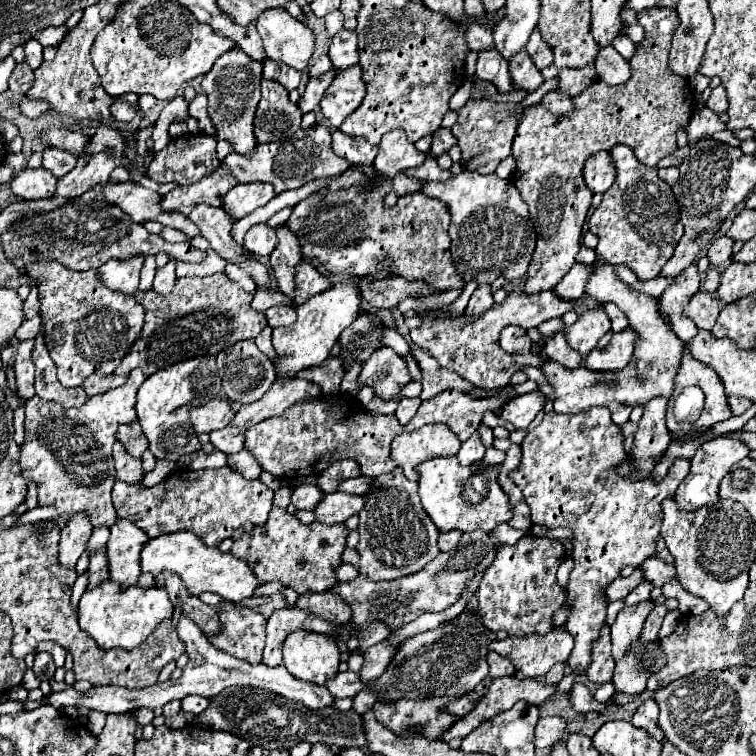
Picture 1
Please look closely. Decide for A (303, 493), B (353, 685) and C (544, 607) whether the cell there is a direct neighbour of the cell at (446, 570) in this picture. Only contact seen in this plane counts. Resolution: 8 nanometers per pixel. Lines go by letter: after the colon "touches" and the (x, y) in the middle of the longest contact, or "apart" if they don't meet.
A: apart
B: apart
C: touches (493, 559)

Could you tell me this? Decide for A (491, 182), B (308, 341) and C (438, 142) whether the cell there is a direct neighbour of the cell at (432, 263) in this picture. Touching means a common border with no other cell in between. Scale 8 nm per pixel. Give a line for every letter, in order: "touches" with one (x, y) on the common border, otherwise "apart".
A: touches (447, 232)
B: touches (377, 270)
C: apart

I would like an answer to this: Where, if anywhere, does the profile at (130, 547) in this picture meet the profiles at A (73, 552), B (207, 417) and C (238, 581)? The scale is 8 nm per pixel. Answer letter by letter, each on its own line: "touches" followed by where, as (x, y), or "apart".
A: apart
B: apart
C: touches (140, 553)

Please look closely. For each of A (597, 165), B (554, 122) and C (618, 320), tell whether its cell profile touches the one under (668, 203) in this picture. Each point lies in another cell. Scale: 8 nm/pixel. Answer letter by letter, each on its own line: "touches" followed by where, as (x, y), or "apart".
A: touches (614, 172)
B: touches (634, 154)
C: apart

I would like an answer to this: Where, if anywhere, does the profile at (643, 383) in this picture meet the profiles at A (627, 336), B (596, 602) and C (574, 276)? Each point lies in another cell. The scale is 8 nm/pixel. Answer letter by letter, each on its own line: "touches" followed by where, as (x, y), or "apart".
A: touches (628, 361)
B: touches (579, 411)
C: touches (590, 278)

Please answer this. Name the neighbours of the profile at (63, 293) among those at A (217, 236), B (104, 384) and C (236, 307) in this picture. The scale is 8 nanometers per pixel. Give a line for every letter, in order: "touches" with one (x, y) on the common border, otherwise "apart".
A: apart
B: touches (96, 374)
C: touches (139, 332)

